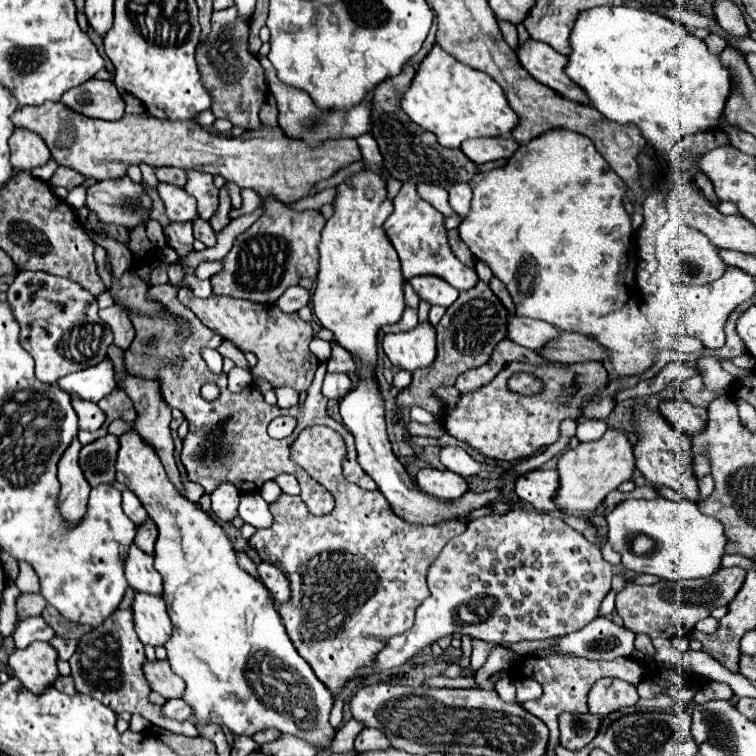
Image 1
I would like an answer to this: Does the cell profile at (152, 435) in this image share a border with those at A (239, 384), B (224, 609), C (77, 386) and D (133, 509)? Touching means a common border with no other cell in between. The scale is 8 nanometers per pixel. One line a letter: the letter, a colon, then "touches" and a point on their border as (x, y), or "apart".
A: apart
B: touches (158, 457)
C: touches (114, 369)
D: apart

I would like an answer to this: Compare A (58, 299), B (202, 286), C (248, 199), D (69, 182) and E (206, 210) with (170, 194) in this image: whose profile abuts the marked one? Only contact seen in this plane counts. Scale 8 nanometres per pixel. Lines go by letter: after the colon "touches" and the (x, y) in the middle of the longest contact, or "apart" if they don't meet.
A: apart
B: apart
C: apart
D: apart
E: touches (194, 199)

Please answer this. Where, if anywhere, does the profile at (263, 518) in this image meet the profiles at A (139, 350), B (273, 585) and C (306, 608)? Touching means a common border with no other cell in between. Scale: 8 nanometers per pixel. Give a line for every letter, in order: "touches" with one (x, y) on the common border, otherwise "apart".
A: touches (249, 491)
B: apart
C: touches (272, 517)

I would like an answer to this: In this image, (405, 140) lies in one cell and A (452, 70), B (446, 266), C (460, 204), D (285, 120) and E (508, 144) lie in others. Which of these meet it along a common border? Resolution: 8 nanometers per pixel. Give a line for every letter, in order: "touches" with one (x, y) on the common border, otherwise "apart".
A: touches (417, 123)
B: touches (410, 181)
C: touches (457, 183)
D: touches (371, 114)
E: touches (467, 156)

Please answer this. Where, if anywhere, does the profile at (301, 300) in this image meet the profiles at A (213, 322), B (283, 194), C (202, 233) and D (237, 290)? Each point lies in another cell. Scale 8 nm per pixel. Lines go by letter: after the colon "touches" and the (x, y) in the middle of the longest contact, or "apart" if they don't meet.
A: touches (284, 310)
B: apart
C: apart
D: touches (284, 291)

